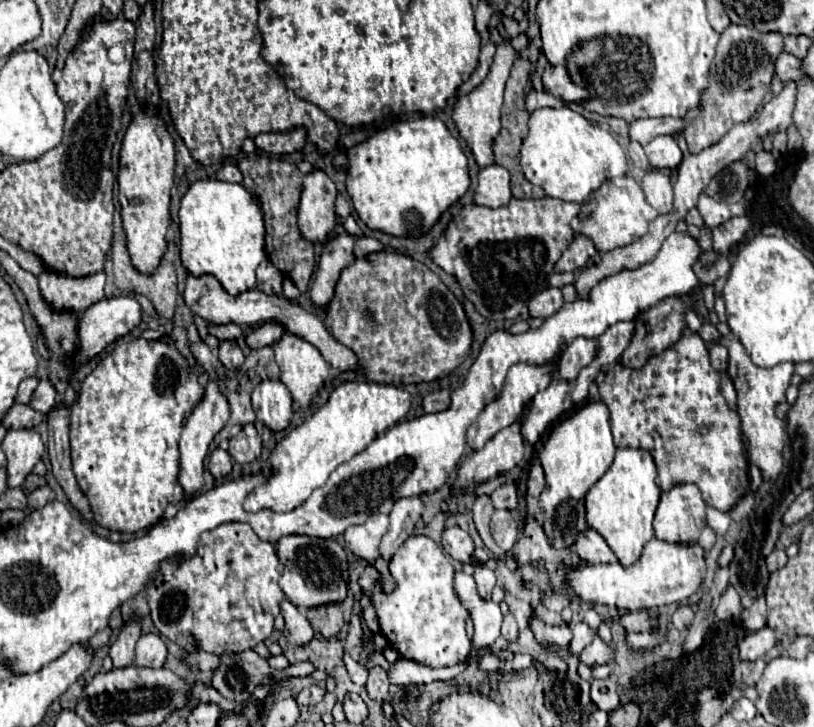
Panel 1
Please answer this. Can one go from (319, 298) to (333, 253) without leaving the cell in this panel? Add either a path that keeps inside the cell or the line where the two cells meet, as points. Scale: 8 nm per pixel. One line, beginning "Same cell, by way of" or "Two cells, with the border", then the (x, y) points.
Same cell, by way of (326, 276)

